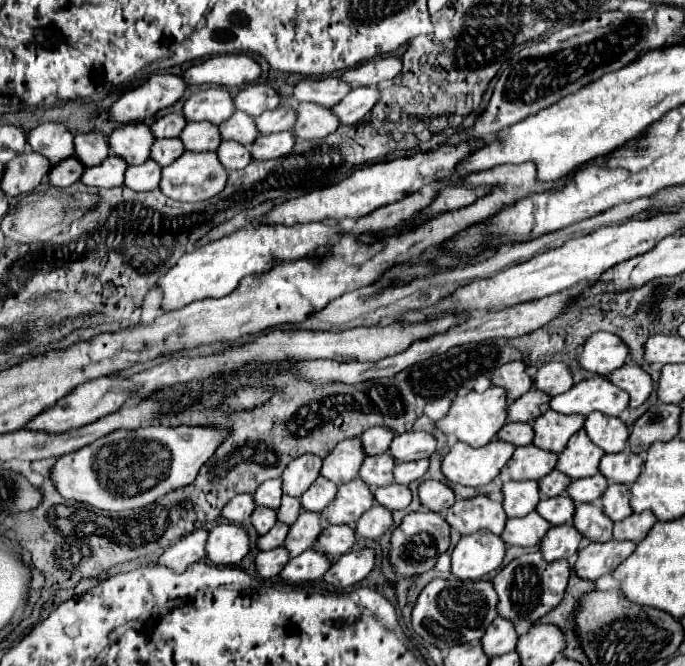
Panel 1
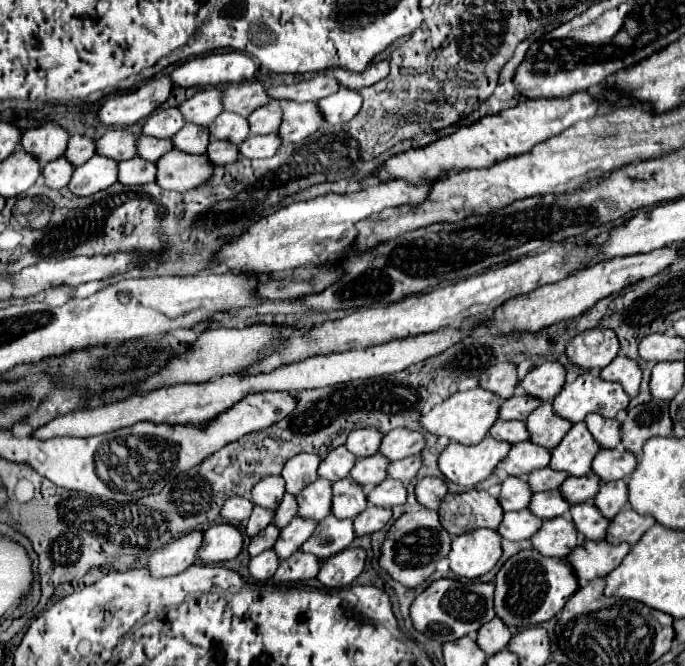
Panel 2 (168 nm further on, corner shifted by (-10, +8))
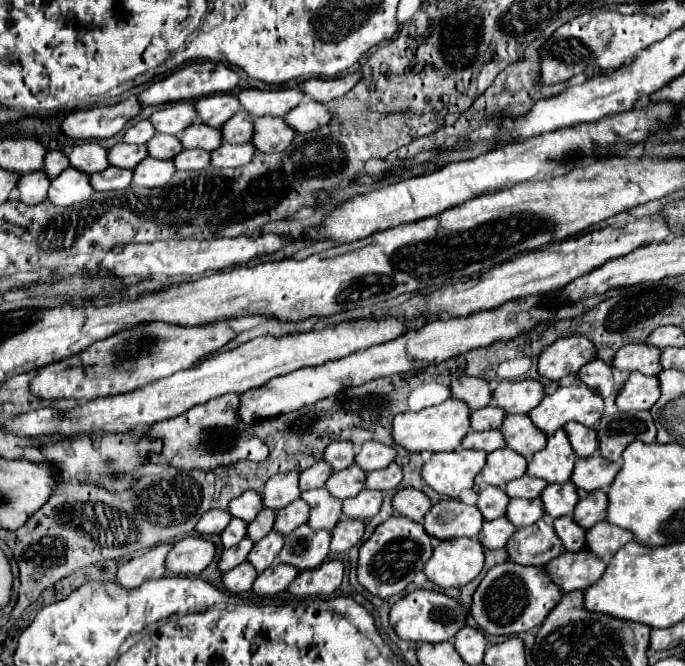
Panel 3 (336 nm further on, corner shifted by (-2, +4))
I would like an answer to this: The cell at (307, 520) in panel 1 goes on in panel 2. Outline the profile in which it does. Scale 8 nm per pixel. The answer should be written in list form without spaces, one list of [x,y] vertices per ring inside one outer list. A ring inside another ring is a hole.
[[[300,516],[292,518],[292,522],[280,530],[280,536],[278,536],[276,544],[272,546],[278,560],[292,556],[300,548],[300,544],[304,540],[308,540],[308,536],[312,536],[312,528],[316,528],[316,522],[300,520]]]

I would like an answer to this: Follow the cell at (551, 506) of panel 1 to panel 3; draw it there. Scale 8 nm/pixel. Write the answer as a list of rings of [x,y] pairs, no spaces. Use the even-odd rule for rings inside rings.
[[[536,498],[536,500],[512,500],[508,504],[506,516],[512,524],[516,524],[516,528],[530,526],[544,516],[542,500],[540,498]]]

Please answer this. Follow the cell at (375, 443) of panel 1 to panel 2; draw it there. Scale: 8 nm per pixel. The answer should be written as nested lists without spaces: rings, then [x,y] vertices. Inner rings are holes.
[[[360,428],[360,430],[350,432],[346,440],[346,448],[358,458],[374,456],[378,452],[380,440],[382,440],[380,432],[372,432],[372,428]]]

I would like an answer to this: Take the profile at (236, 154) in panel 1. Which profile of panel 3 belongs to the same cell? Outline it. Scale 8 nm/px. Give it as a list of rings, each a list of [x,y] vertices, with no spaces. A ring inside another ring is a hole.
[[[184,150],[172,162],[178,170],[204,170],[210,166],[210,152],[206,152],[206,150]]]

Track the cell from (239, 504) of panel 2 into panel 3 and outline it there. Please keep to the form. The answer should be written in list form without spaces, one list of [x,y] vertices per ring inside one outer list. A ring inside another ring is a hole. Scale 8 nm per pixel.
[[[210,510],[200,518],[196,530],[202,534],[220,534],[230,524],[230,520],[232,516],[228,516],[228,510]]]

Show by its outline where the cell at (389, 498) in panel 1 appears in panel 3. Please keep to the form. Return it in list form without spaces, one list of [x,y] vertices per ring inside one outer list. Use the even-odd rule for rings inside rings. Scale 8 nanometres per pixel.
[[[364,488],[364,490],[360,490],[358,496],[344,500],[342,510],[344,510],[344,514],[346,514],[348,518],[368,520],[368,518],[372,518],[372,516],[378,514],[380,506],[382,506],[382,492]]]

